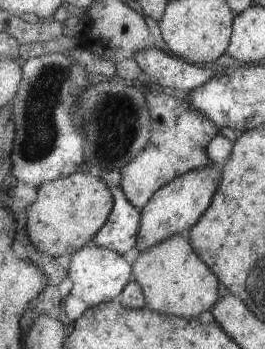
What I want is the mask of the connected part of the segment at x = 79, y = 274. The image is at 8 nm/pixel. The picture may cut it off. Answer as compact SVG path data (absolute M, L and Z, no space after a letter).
M94 242L72 254L69 276L74 282L75 295L83 297L90 307L117 300L125 288L135 280L134 264L131 265L124 254Z

